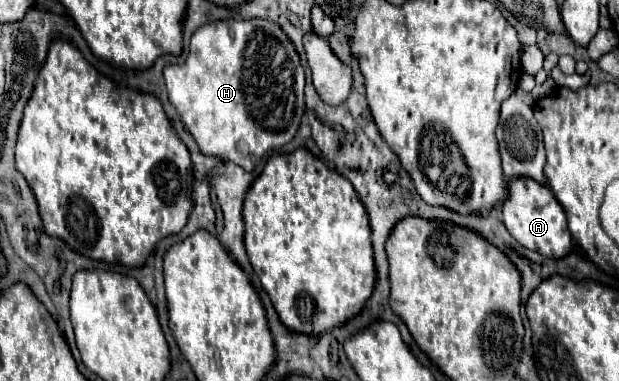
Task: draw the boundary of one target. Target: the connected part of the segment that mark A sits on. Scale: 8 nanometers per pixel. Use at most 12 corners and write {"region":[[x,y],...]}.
{"region":[[512,178],[504,226],[548,258],[572,250],[566,214],[552,190]]}

